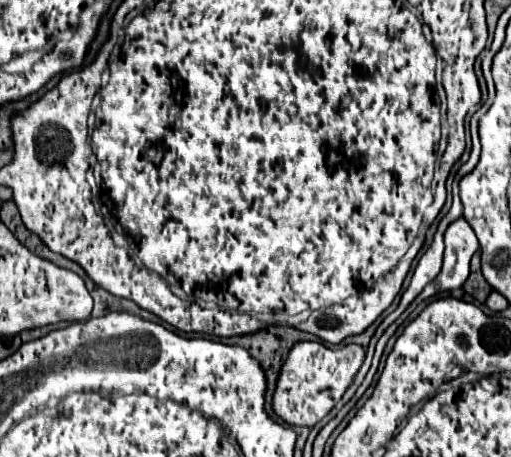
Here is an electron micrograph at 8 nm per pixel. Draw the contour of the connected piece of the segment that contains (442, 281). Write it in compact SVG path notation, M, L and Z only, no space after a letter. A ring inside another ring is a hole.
M463 217L455 219L455 223L451 223L445 231L443 269L433 281L433 285L439 291L461 287L469 275L469 261L477 247L479 243L471 225Z

